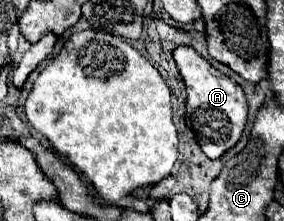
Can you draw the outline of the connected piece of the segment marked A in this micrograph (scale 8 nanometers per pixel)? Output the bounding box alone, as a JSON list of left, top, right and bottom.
[174,45,248,159]

